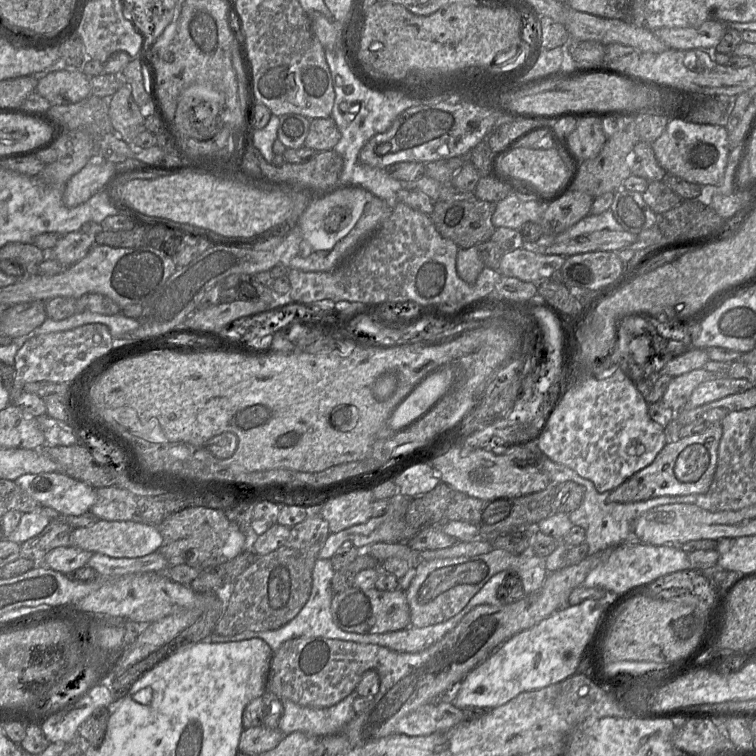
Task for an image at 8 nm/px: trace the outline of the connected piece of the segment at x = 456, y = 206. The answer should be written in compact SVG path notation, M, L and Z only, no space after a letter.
M476 197L458 201L434 201L431 221L444 238L452 240L459 248L469 248L490 240L495 227L492 216L496 203L479 200Z

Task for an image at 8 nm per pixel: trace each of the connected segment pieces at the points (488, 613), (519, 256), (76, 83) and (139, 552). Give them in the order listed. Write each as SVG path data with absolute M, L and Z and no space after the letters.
M606 548L588 556L576 565L565 566L550 572L539 590L530 595L525 595L516 602L503 606L482 604L473 608L438 642L420 652L397 652L382 646L326 637L299 637L285 641L271 658L266 690L279 698L286 698L303 706L326 708L337 704L353 693L366 671L375 670L380 681L378 693L374 696L368 709L361 714L357 714L345 725L341 733L355 745L364 745L391 735L395 733L395 725L403 716L420 706L439 701L447 691L454 692L455 688L471 670L484 662L512 636L535 626L554 612L566 607L572 590L582 586L587 574L602 561L605 561L613 549Z
M524 247L505 252L498 271L501 275L539 284L558 273L565 257L555 254L534 252Z
M65 68L38 80L36 91L52 105L77 103L91 95L90 77L81 68Z
M134 519L130 521L98 520L90 527L74 529L71 534L71 546L114 558L138 558L159 551L162 536L158 526Z

